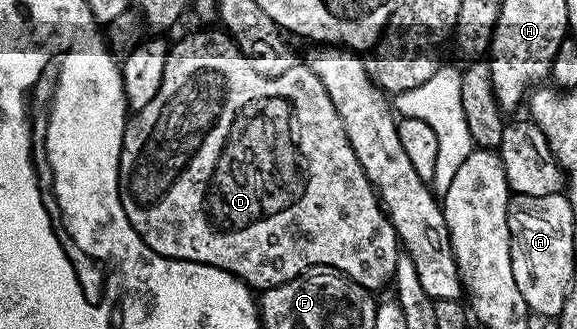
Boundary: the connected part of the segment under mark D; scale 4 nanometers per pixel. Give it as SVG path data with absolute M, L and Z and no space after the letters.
M202 30L206 31L186 35L178 44L170 47L164 61L164 77L160 81L160 89L156 89L156 97L152 97L144 109L133 112L126 120L118 188L124 213L132 229L136 229L136 233L140 233L142 240L156 253L169 259L187 259L193 263L224 269L251 289L265 289L287 283L302 275L309 267L336 269L372 293L385 283L387 286L396 273L396 261L400 254L398 234L394 232L394 226L378 202L378 195L348 141L344 121L340 121L340 113L336 113L336 105L332 105L332 97L328 97L320 77L316 77L314 70L302 61L295 62L294 67L288 69L288 73L280 73L280 77L264 77L252 69L248 57L244 57L244 53L225 30Z

